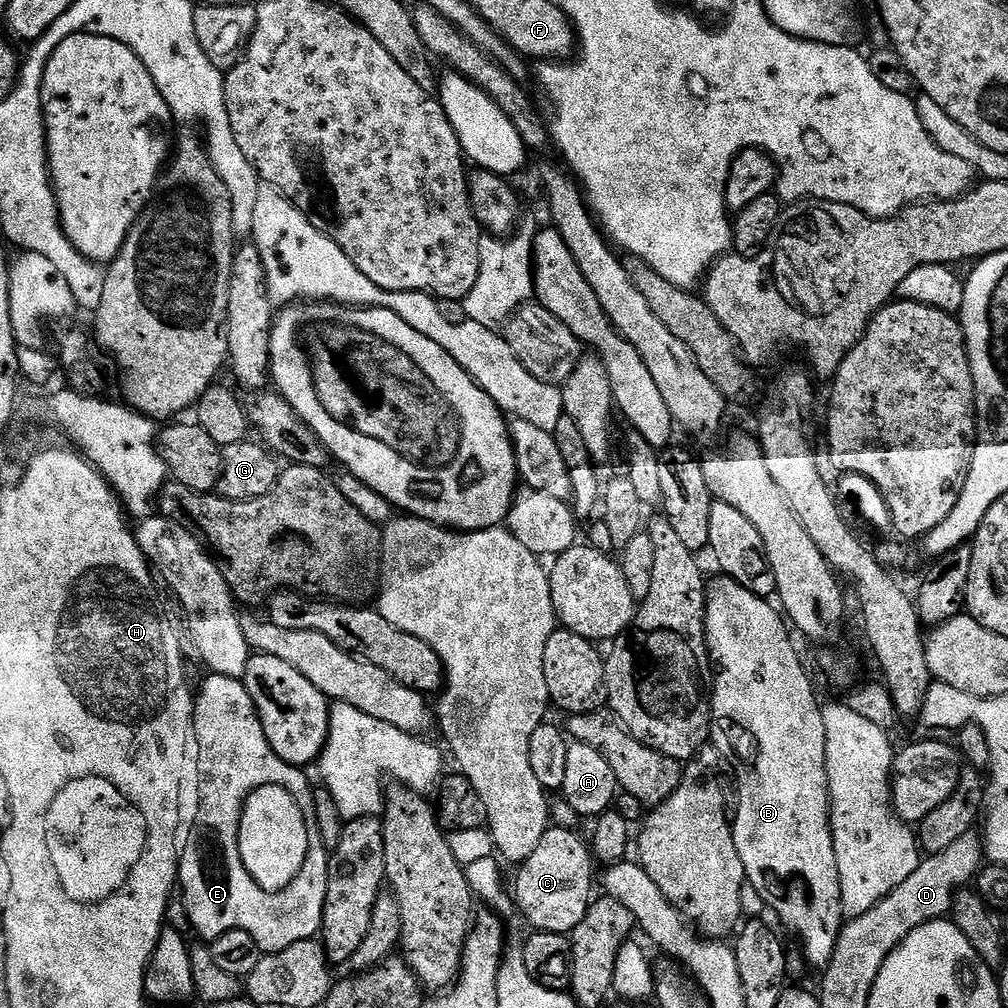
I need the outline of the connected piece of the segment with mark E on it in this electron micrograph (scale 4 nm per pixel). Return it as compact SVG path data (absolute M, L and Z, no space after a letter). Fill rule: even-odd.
M215 674L207 678L209 680L195 697L192 709L198 749L194 772L195 775L200 775L200 809L196 812L196 825L188 836L188 845L185 848L183 846L178 856L178 888L184 893L192 932L204 939L201 941L214 941L230 930L246 930L246 934L250 934L250 938L258 942L261 953L281 952L286 950L286 946L294 946L294 942L313 939L324 926L330 853L322 846L318 822L314 818L314 788L313 785L308 785L301 769L282 762L282 758L274 754L270 742L266 742L262 722L244 681ZM241 814L248 815L248 820L244 823L248 827L248 836L308 836L308 864L299 880L278 896L265 896L248 879L248 870L243 865L239 850Z

